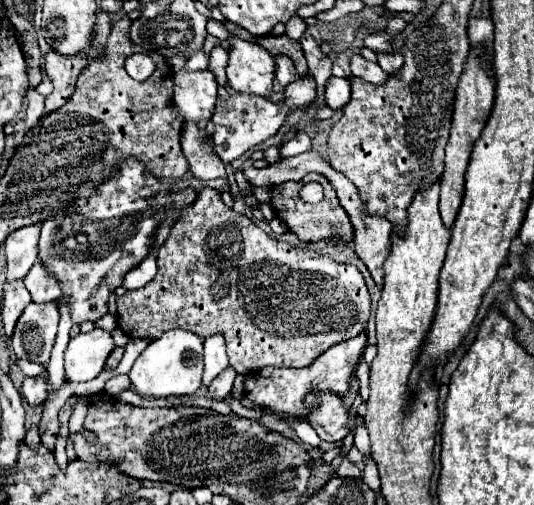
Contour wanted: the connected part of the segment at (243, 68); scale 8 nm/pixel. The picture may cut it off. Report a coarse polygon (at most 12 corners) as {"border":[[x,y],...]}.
{"border":[[231,38],[227,78],[241,94],[273,94],[275,58]]}

